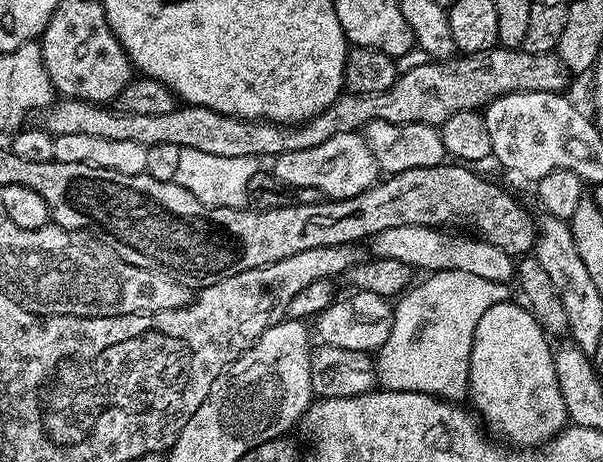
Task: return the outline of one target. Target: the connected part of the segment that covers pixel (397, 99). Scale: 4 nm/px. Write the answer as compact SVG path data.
M497 47L494 49L488 49L485 53L469 53L467 55L460 55L455 58L456 65L448 65L452 63L428 63L432 65L416 65L413 69L408 69L399 74L396 78L396 82L390 87L386 87L386 91L378 91L377 93L350 93L343 92L340 97L334 102L330 103L330 107L326 107L326 111L322 111L318 115L314 115L308 121L303 121L300 125L276 125L273 121L247 121L241 117L231 117L230 115L222 115L218 111L210 111L206 107L198 107L197 105L181 104L174 111L170 111L170 115L134 115L133 113L122 113L119 108L105 107L103 104L95 101L73 101L71 99L56 99L47 109L43 110L42 128L47 133L52 134L53 137L58 135L90 135L97 139L118 139L119 142L125 143L142 143L143 145L157 145L158 143L174 143L179 149L193 149L194 151L207 151L210 155L226 155L226 159L238 159L239 157L254 157L257 159L263 158L263 153L268 156L268 159L275 159L280 153L286 151L302 151L306 147L318 147L318 143L326 143L326 139L334 139L334 135L346 135L347 133L355 133L363 130L365 125L374 123L375 121L385 121L386 123L398 123L399 125L405 125L406 123L422 123L423 125L435 125L439 126L446 119L450 119L450 115L458 115L458 111L470 111L471 109L480 111L487 106L489 101L493 101L496 97L501 97L507 93L525 93L526 91L546 91L547 93L564 93L567 90L568 80L570 80L570 74L568 68L562 63L562 59L557 57L555 52L551 53L531 53L525 49L506 49L503 47Z

